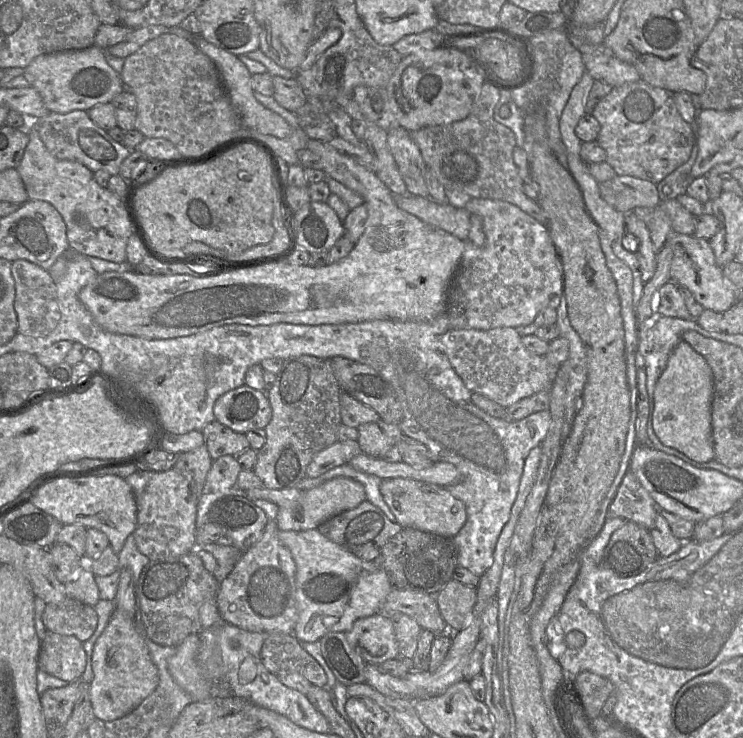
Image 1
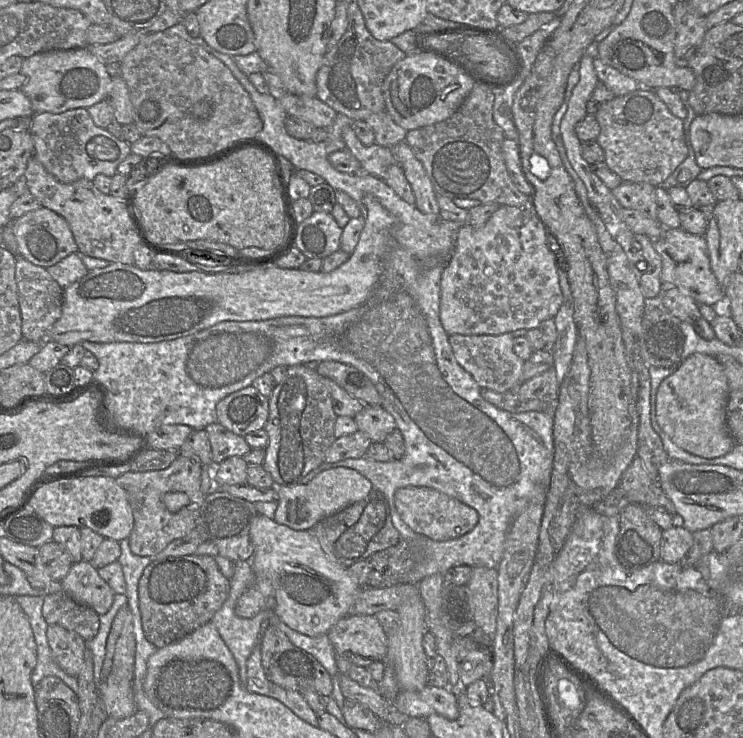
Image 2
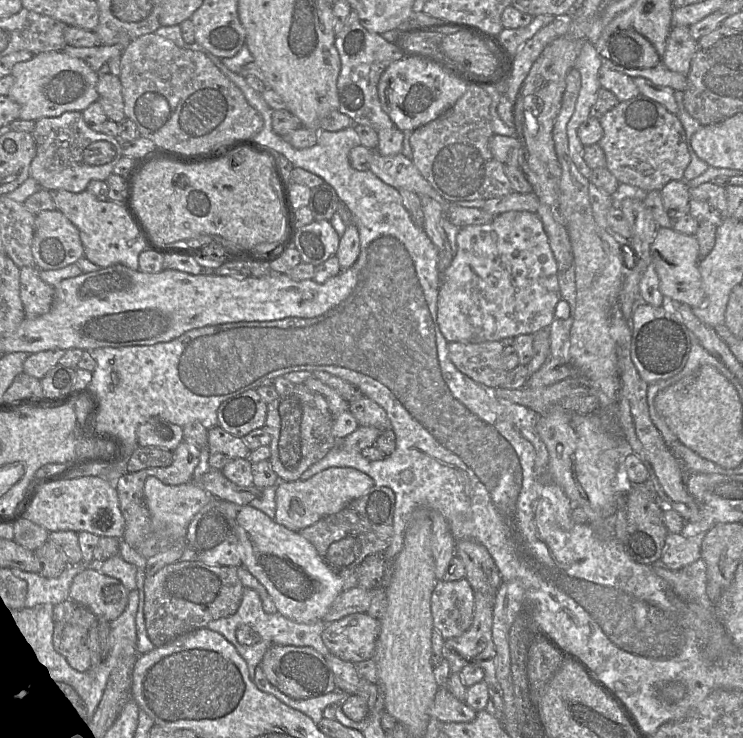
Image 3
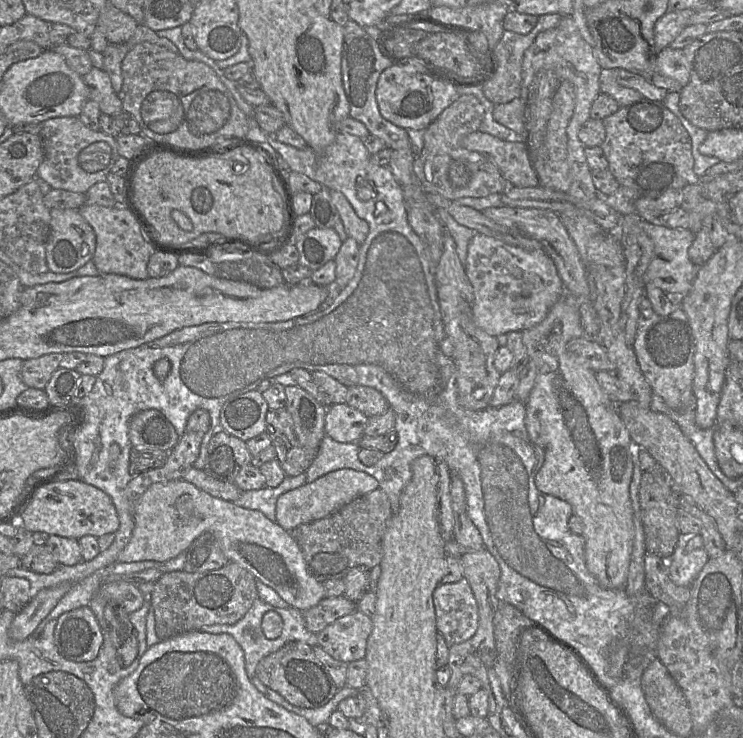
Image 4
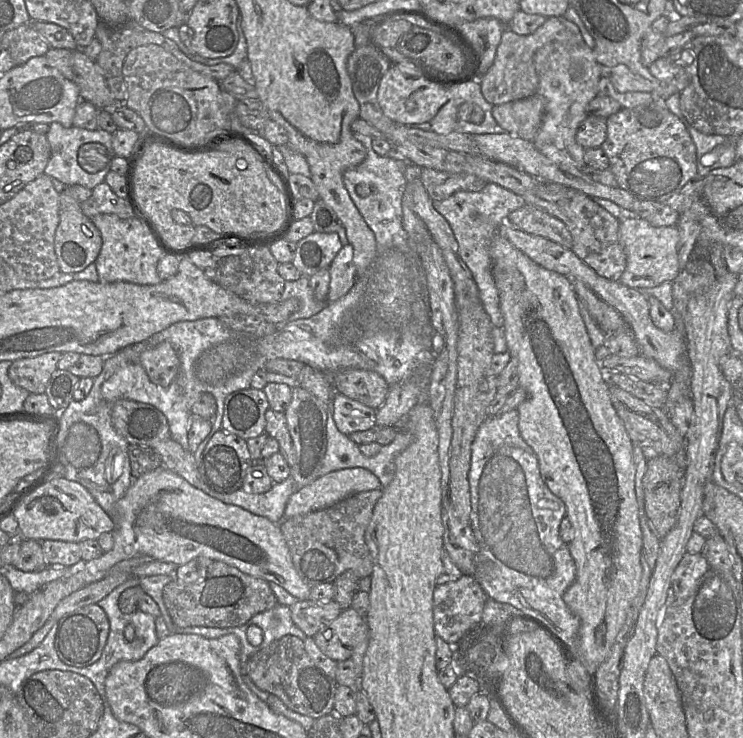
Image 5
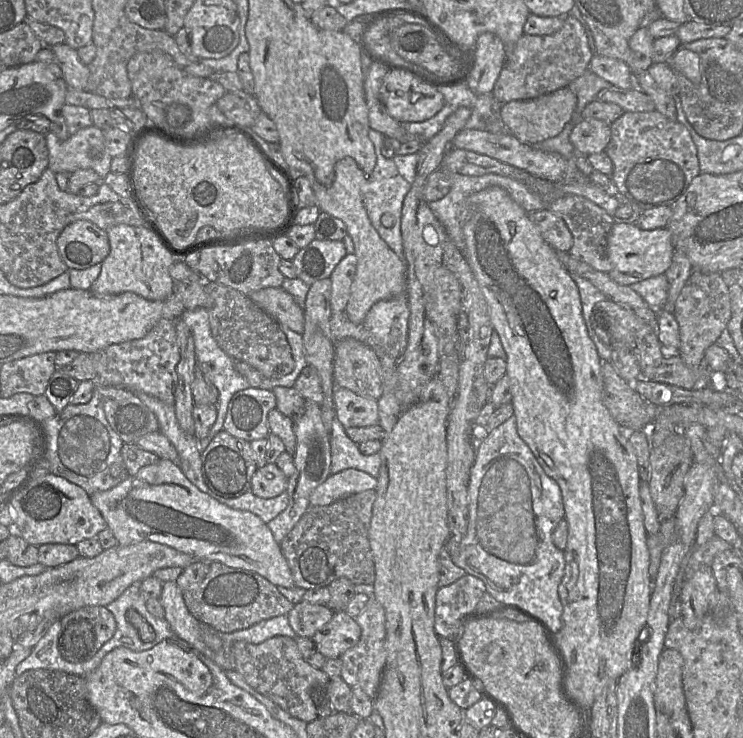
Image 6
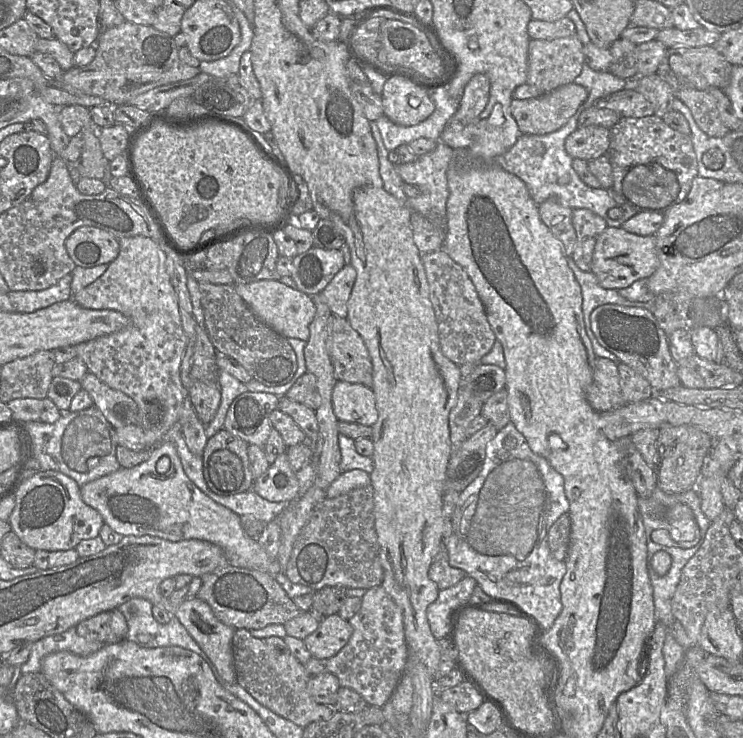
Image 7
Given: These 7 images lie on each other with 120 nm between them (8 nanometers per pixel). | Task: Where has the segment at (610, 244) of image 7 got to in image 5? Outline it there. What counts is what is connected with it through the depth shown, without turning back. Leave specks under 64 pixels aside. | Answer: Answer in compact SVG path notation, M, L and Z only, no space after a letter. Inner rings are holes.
M627 218L619 224L619 239L627 260L626 268L619 279L622 284L634 289L653 288L666 281L673 282L680 273L680 233L677 226L654 227L646 219Z

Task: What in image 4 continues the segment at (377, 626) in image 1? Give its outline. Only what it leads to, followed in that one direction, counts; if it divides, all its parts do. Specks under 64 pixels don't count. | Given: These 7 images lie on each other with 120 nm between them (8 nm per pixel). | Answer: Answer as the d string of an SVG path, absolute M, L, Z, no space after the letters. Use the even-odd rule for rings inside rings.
M361 611L344 615L317 634L318 646L334 659L350 663L365 658L373 622Z

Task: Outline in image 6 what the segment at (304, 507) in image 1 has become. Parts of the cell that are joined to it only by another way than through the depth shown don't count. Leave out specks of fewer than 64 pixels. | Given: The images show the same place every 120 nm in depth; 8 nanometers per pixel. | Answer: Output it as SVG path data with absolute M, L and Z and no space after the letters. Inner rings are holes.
M349 468L330 475L310 495L310 506L327 506L350 495L374 490L377 479L366 472Z

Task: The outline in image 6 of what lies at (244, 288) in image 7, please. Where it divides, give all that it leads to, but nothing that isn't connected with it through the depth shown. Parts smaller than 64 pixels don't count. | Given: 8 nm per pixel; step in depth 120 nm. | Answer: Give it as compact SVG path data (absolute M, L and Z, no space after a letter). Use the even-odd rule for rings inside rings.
M282 287L263 288L251 293L249 298L281 326L286 326L303 335L305 326L304 309Z

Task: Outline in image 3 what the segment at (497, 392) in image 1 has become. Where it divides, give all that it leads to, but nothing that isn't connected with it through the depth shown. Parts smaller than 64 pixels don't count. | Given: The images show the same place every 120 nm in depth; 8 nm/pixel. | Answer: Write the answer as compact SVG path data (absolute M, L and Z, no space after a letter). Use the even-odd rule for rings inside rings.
M451 341L448 353L451 361L463 373L486 388L498 388L508 371L502 361L501 341Z

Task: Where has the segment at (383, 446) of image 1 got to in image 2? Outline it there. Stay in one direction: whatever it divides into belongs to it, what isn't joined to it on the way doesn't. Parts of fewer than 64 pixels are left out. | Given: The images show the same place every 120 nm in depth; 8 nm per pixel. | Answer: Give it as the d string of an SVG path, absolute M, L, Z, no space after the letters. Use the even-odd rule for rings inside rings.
M366 405L356 414L354 420L358 430L372 442L383 442L387 435L397 429L393 416L382 407Z

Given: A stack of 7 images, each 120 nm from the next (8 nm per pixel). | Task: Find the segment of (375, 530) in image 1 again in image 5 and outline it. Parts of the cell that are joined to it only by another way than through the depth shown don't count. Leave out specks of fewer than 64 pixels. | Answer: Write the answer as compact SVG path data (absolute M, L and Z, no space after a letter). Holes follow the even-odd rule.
M382 489L355 493L329 508L283 519L278 524L288 545L296 571L310 587L332 583L345 571L353 571L359 578L371 576L373 559L365 541L365 532L371 521L374 506L381 496Z

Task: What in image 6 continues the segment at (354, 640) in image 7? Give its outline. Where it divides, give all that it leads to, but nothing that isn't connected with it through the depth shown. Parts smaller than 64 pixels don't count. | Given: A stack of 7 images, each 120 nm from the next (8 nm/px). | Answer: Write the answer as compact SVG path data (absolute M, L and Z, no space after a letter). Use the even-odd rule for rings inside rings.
M371 597L355 620L361 628L361 637L356 646L340 657L342 662L340 676L350 687L359 687L370 698L374 699L381 683L387 659L385 610L374 597Z

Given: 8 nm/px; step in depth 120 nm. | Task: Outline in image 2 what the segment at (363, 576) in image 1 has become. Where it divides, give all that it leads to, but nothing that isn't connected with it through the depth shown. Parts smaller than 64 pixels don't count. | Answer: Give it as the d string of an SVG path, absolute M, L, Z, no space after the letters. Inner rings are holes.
M257 514L250 526L250 540L254 553L250 560L257 577L267 577L275 590L274 613L291 629L310 637L327 634L339 619L347 616L361 591L357 580L348 573L348 568L330 560L318 539L309 530L295 530L279 524L262 514Z

